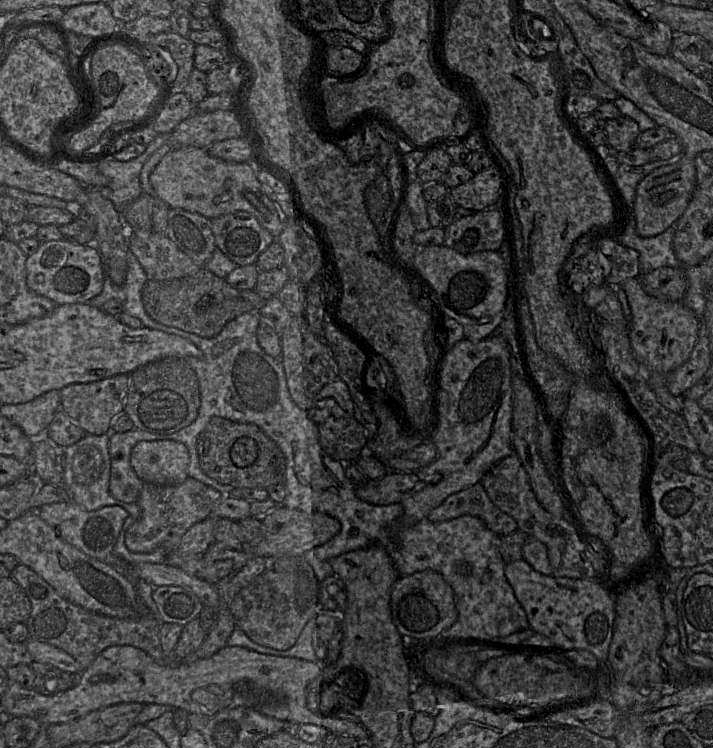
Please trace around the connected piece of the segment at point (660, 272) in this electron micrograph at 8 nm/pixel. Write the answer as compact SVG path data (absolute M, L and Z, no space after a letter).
M660 267L638 276L644 291L655 298L682 301L687 289L683 268Z

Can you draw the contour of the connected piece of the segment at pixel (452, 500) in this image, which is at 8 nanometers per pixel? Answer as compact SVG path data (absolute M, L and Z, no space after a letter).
M478 482L464 490L448 496L444 502L433 509L428 519L432 522L442 522L470 515L481 519L488 529L499 536L506 536L518 530L518 524L514 518L501 511L489 498L481 482Z

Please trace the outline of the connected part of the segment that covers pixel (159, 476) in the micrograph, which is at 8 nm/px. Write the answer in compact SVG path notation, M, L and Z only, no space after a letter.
M175 440L140 441L131 450L130 464L143 483L177 485L188 477L188 449Z

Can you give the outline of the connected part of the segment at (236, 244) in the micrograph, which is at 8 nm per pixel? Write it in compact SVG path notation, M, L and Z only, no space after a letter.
M245 211L210 220L216 247L238 266L255 264L258 256L275 241L256 217Z

